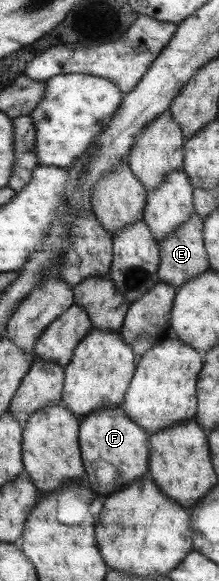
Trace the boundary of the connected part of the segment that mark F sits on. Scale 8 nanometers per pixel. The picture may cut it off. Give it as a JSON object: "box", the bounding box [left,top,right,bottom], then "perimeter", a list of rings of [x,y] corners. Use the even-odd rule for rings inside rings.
{"box":[78,407,149,485],"perimeter":[[[118,407],[100,409],[86,414],[78,424],[78,446],[81,458],[84,461],[98,461],[106,459],[106,463],[114,465],[122,485],[134,482],[134,479],[148,471],[149,434],[138,425],[134,424],[126,413]]]}

